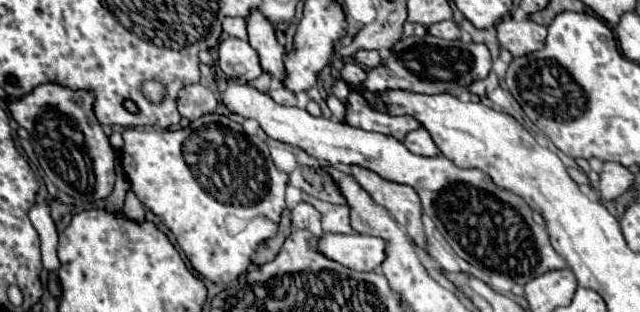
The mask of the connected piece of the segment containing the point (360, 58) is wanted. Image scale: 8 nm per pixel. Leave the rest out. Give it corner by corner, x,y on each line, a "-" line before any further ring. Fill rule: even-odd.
357,51
353,55
353,61
363,67
377,67
381,63
381,57
377,51

